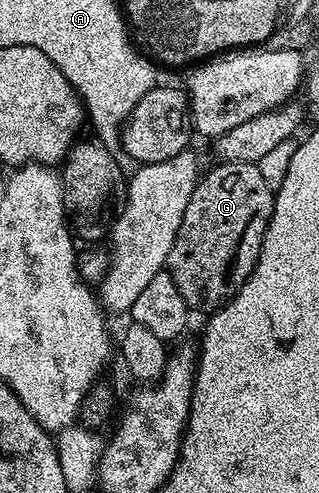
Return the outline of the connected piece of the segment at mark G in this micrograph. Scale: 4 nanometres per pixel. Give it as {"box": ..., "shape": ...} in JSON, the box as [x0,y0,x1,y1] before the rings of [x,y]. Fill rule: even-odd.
{"box":[166,162,275,313],"shape":[[[219,162],[217,166],[199,179],[166,262],[187,308],[205,313],[217,311],[250,278],[274,208],[275,188],[264,181],[258,164]]]}

